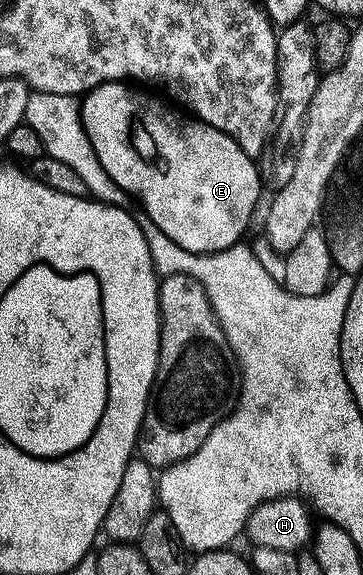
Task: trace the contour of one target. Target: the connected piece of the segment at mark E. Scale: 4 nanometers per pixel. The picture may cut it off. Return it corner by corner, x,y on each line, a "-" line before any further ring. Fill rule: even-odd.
104,83
102,87
97,87
84,96
83,102
80,104
81,124
85,126
87,137
97,154
97,160
103,165
103,169
107,169
107,177
111,177
111,181
115,181
115,185
119,185
119,189
124,191
130,200
137,199
138,205
145,210
146,216
144,218
148,222
154,223
163,233
167,233
167,237
171,237
171,241
175,241
175,245
179,245
179,249
187,249
187,253
195,253
196,255
214,255
230,251
232,247
238,246
244,240
241,238
248,233
249,226
253,223
253,214
256,213
257,206
261,203
263,184
260,166
250,155
243,153
243,149
239,149
239,145
227,133
209,127
206,123
193,117
180,119
172,111
172,109
174,110
172,106
169,106
170,108
164,107
159,100
152,99
151,96
144,95
141,91
144,90
134,89
125,83

